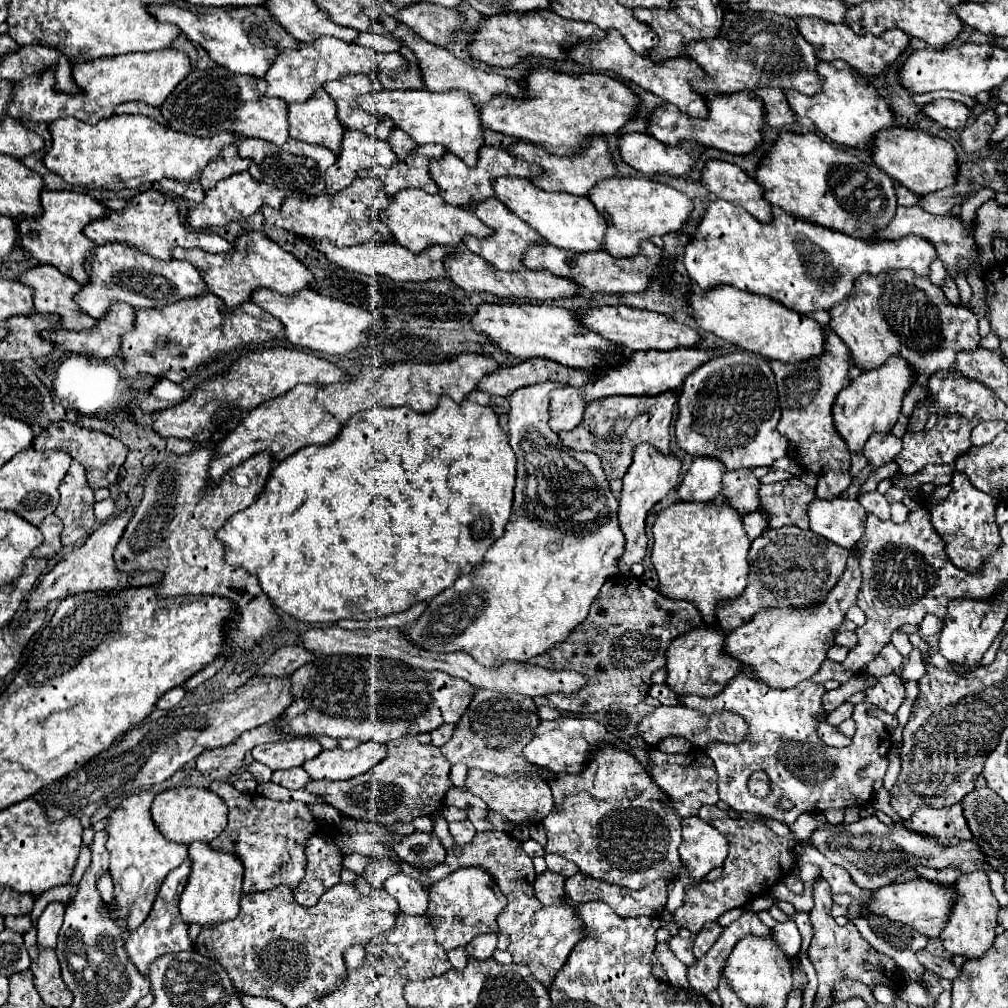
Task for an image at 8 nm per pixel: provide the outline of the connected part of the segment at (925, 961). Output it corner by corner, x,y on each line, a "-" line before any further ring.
925,949
917,951
915,955
917,955
917,959
919,959
919,963
921,963
923,967
927,967
927,969
933,971
933,973
937,973
939,977
945,977
945,979
951,979
951,981
953,981
953,979
959,975
959,969
957,969
951,961
945,961
945,959
941,959
941,957
935,957
935,955
931,955
931,953
925,953

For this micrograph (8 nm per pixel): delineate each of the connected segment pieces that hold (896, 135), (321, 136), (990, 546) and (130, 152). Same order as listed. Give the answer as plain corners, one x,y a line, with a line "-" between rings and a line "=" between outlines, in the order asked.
893,127
893,129
877,131
875,141
869,151
879,169
883,169
891,179
899,181
901,185
905,185
917,195
927,195
955,183
957,153
949,141
939,139
935,135
915,131
915,129
=
317,89
313,95
315,97
309,97
309,101
287,105
289,135
305,143
325,145
339,155
343,125
337,119
335,101
325,93
325,89
=
961,473
953,475
951,485
953,485
953,491
949,493
949,496
943,501
939,501
937,505
929,507
931,525
933,525
933,529
937,529
937,533
945,541
945,551
951,557
951,561
957,567
975,571
977,565
983,565
983,561
985,561
981,557
991,555
1001,545
999,527
995,522
995,509
997,509
999,501
995,497
989,497
988,494
975,489
969,483
969,479
=
113,115
105,121
99,121
97,125
83,123
79,119
57,119
49,123
49,133
53,139
51,149
43,155
43,165
63,177
71,185
85,185
87,189
109,189
109,191
121,191
127,187
139,187
143,183
157,183
163,177
175,179
181,183
199,181
203,167
213,161
219,151
225,145
239,143
239,137
233,133
217,133
207,139
199,139
187,133
173,131
165,125
159,125
157,121
151,121
145,115

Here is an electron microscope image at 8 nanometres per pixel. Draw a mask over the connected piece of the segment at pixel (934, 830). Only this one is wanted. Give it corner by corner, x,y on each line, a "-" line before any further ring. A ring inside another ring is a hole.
961,803
943,809
921,807
909,821
903,823
903,827
913,833
933,835
933,839
939,839
941,845
957,845
973,837
963,817

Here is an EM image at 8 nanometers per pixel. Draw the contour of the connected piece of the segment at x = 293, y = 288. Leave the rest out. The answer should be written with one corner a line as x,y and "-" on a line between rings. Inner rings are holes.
247,231
239,235
233,243
233,253
205,253
201,249
173,249
171,253
175,259
189,261
199,273
201,279
207,285
207,291
217,295
227,309
235,309
241,303
251,299
251,293
259,287
269,287
281,295
293,295
313,281
313,275
309,269
299,263
291,253
281,249
277,243
267,239
259,231

